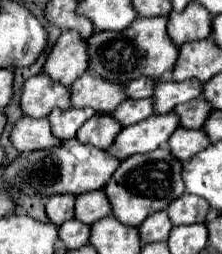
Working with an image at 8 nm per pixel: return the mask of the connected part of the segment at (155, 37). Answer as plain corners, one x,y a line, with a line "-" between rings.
139,17
135,25
123,31
101,31
89,39
89,61
91,61
89,73
97,77
107,77
107,81
115,81
115,83
129,83
137,77
167,77
171,75
177,57
179,57
179,47
167,35
167,17
151,17
151,19

